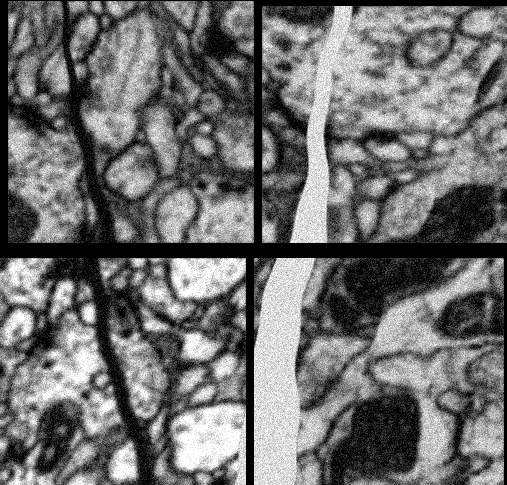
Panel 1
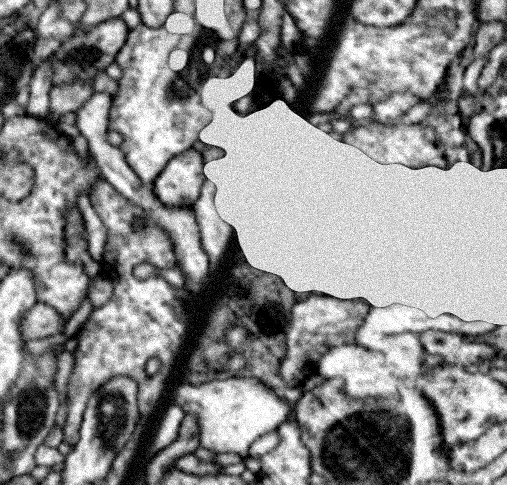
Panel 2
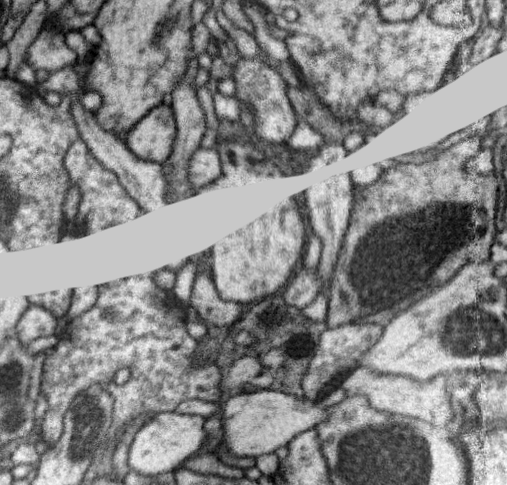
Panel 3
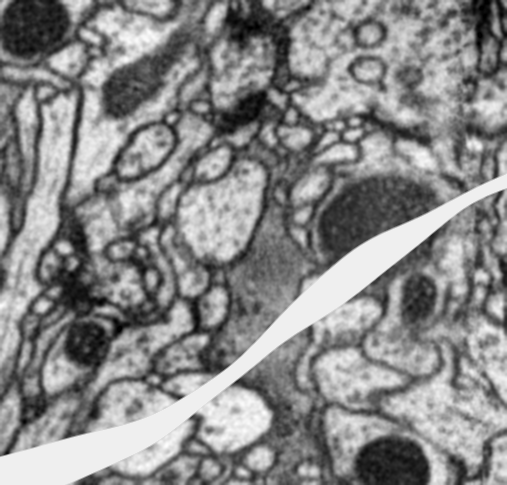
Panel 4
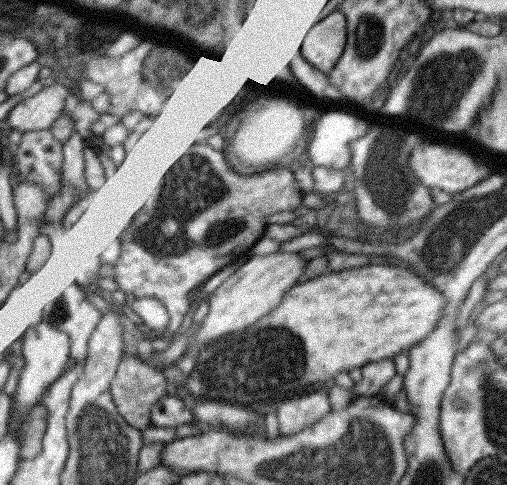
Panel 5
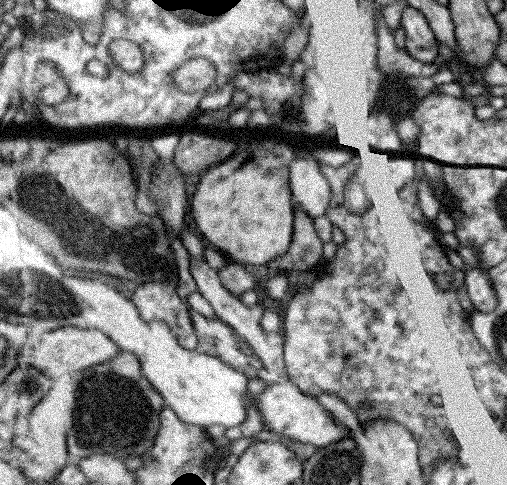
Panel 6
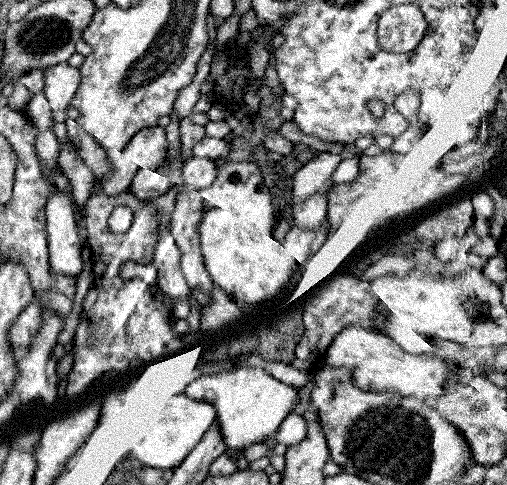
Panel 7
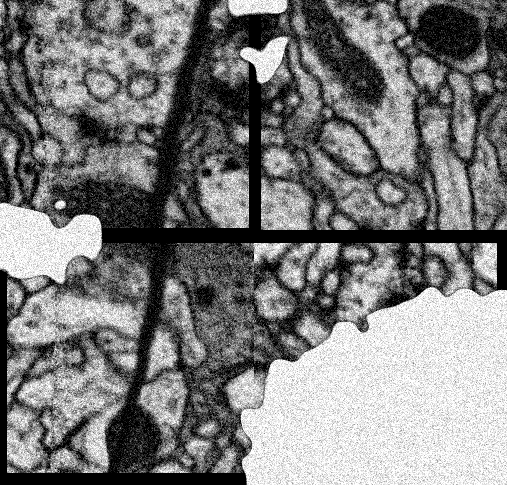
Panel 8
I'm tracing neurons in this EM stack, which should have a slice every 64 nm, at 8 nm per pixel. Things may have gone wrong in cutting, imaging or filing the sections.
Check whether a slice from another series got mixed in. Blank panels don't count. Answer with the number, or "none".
5

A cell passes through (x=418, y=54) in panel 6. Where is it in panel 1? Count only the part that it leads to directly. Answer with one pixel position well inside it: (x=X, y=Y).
(x=85, y=32)

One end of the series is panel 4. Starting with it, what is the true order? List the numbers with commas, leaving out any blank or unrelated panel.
4, 8, 7, 2, 3, 1, 6

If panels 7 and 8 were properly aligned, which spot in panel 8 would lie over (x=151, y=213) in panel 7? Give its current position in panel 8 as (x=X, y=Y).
(x=355, y=186)

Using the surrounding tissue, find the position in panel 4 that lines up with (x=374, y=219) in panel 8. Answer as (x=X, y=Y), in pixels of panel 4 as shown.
(x=123, y=221)

